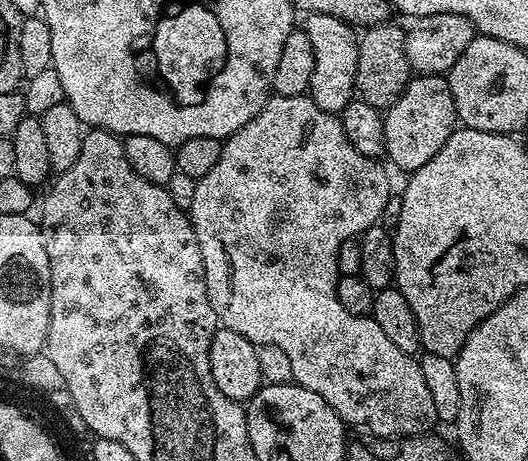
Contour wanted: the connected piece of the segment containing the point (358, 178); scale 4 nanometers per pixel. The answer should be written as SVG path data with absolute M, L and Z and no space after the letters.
M276 94L269 97L268 102L258 112L254 120L242 124L238 132L234 132L229 138L223 139L224 147L222 156L218 156L218 164L214 169L206 172L206 176L196 179L194 188L194 204L186 211L192 219L192 231L198 236L198 248L202 252L202 264L204 265L204 279L206 280L206 292L210 300L210 308L214 308L214 316L217 323L223 329L230 332L239 332L246 336L256 346L274 344L286 352L290 364L294 368L292 382L302 388L310 388L310 392L318 392L330 408L344 422L345 427L355 428L357 431L370 434L374 438L405 438L415 434L427 434L437 425L438 419L434 412L434 400L430 396L430 388L426 388L426 380L422 380L422 368L419 361L413 355L402 352L402 348L390 344L390 339L382 333L382 328L370 316L359 318L346 308L338 300L336 280L340 277L338 268L338 248L351 238L359 239L365 230L380 222L382 212L386 208L388 199L393 197L394 190L388 183L388 174L380 167L381 163L374 158L362 156L358 148L346 140L346 132L342 128L339 117L328 114L310 96L299 94L298 96L282 96Z

